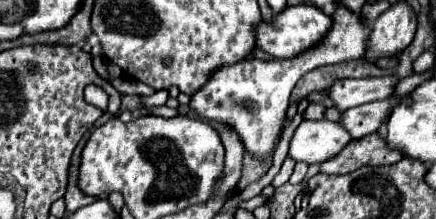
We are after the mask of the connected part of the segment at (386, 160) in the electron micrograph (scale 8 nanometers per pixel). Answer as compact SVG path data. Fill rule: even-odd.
M371 133L363 139L351 141L339 155L321 163L323 173L351 173L363 165L393 165L403 159L403 153L389 147L385 137Z

